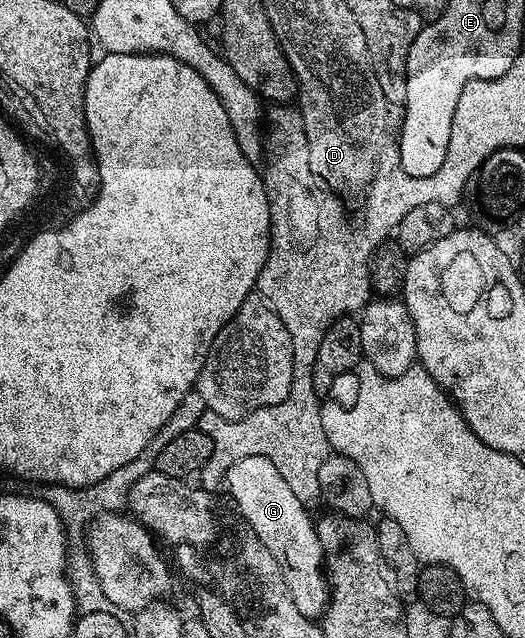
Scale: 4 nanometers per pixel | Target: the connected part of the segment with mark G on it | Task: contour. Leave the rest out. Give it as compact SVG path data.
M244 456L229 465L223 483L229 487L229 496L237 503L242 518L249 523L248 531L264 548L271 550L275 562L279 562L283 582L287 582L287 590L291 590L291 598L299 614L320 617L329 604L329 582L323 567L317 525L314 517L309 517L297 489L289 485L289 477L277 469L271 458Z

